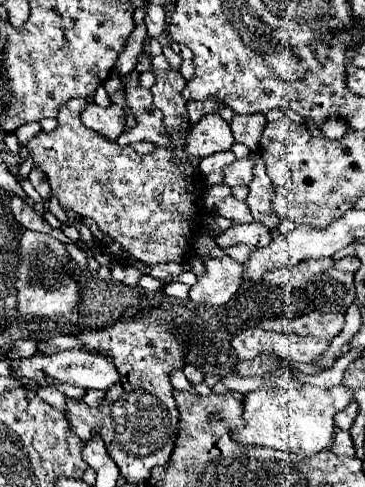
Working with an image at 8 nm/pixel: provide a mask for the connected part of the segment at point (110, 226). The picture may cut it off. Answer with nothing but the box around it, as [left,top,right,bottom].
[27,45,211,265]

